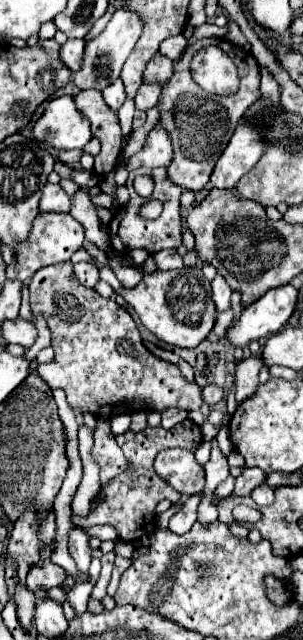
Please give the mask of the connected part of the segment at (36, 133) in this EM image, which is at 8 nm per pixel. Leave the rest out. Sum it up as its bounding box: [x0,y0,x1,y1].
[31,96,91,150]

